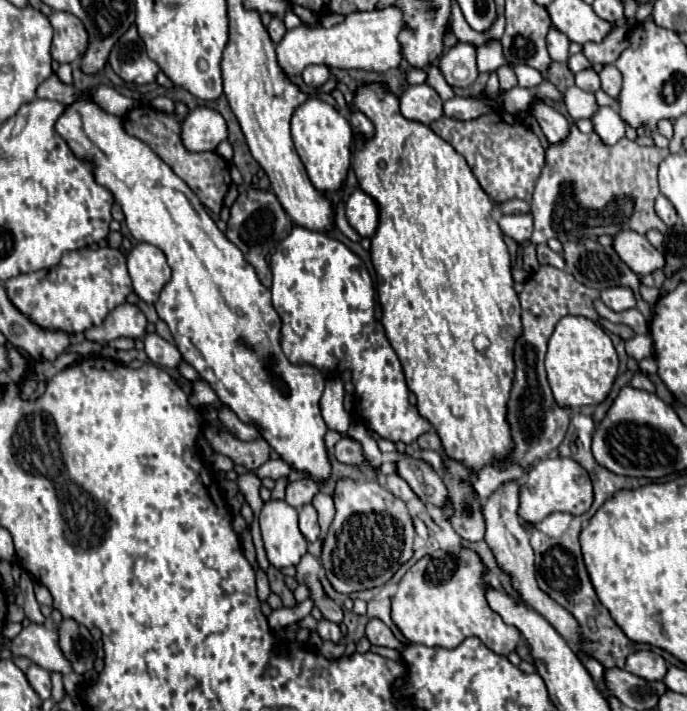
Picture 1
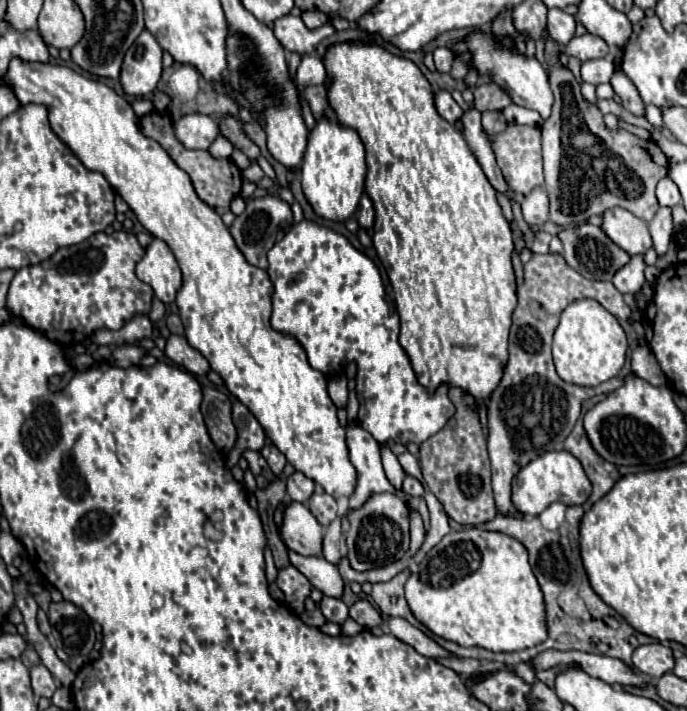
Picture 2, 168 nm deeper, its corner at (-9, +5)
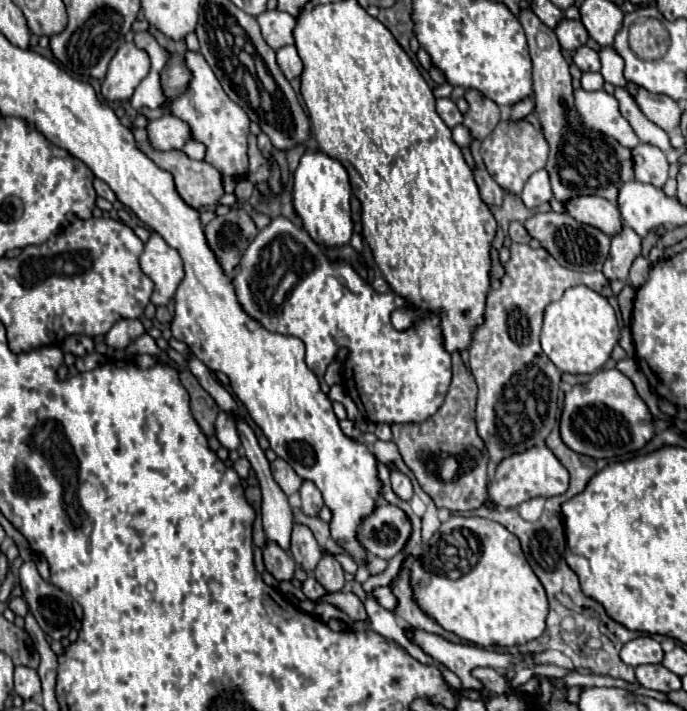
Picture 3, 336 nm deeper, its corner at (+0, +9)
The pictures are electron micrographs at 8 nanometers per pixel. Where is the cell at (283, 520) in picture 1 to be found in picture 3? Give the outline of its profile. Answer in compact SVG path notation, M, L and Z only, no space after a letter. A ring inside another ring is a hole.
M295 524L291 534L291 556L297 566L301 566L307 574L311 574L321 558L323 550L319 548L313 532L305 524Z

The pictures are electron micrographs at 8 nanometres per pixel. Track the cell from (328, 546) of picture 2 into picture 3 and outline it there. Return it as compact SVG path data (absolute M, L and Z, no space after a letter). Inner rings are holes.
M331 554L321 556L315 568L315 578L321 582L321 586L325 586L327 592L339 592L345 585L344 570Z

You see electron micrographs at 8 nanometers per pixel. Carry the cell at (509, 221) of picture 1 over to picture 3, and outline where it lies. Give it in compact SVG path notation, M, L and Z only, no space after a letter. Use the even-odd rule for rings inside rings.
M545 170L535 172L527 180L527 184L519 196L527 208L537 208L541 204L547 204L551 200L551 186L549 186L547 172Z

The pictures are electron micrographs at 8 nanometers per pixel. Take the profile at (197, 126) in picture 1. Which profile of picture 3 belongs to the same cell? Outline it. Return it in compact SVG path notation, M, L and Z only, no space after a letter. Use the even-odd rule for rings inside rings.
M163 114L157 120L151 120L147 124L149 140L157 150L173 150L183 148L185 142L191 138L189 124L181 122L181 118L173 114Z

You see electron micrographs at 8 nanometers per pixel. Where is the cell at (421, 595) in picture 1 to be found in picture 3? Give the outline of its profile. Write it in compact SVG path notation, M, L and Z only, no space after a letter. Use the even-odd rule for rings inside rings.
M451 516L411 564L411 590L419 608L443 630L477 646L523 646L545 630L547 596L523 556L515 534L485 518Z

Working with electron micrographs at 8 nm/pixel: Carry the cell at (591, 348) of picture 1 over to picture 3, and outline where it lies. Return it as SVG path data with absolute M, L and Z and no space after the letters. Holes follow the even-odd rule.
M587 286L565 290L563 298L551 302L545 310L541 330L541 348L547 358L567 374L595 374L611 358L613 346L618 344L619 325L609 302Z

